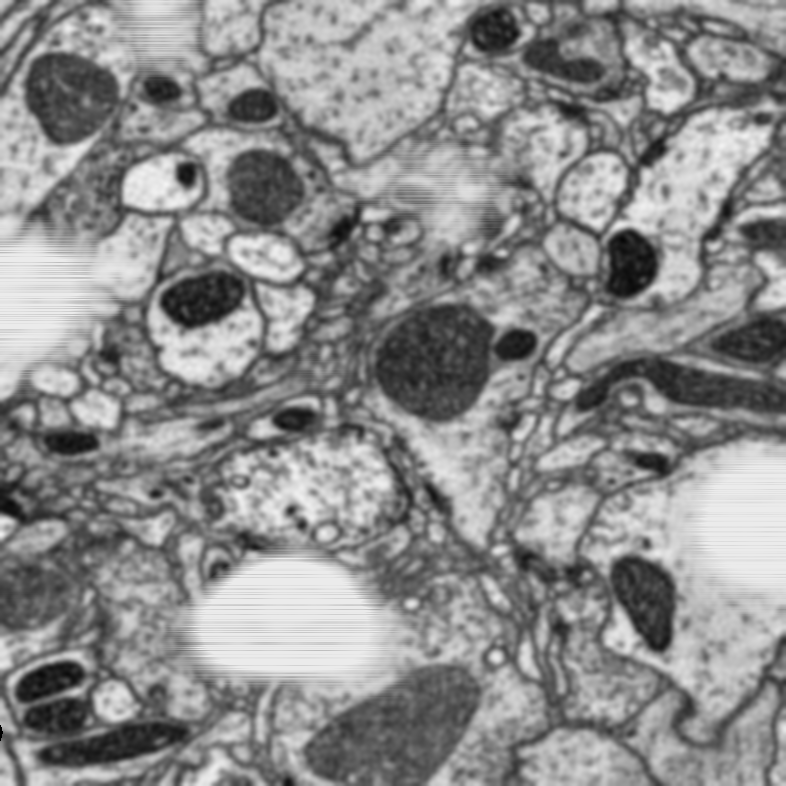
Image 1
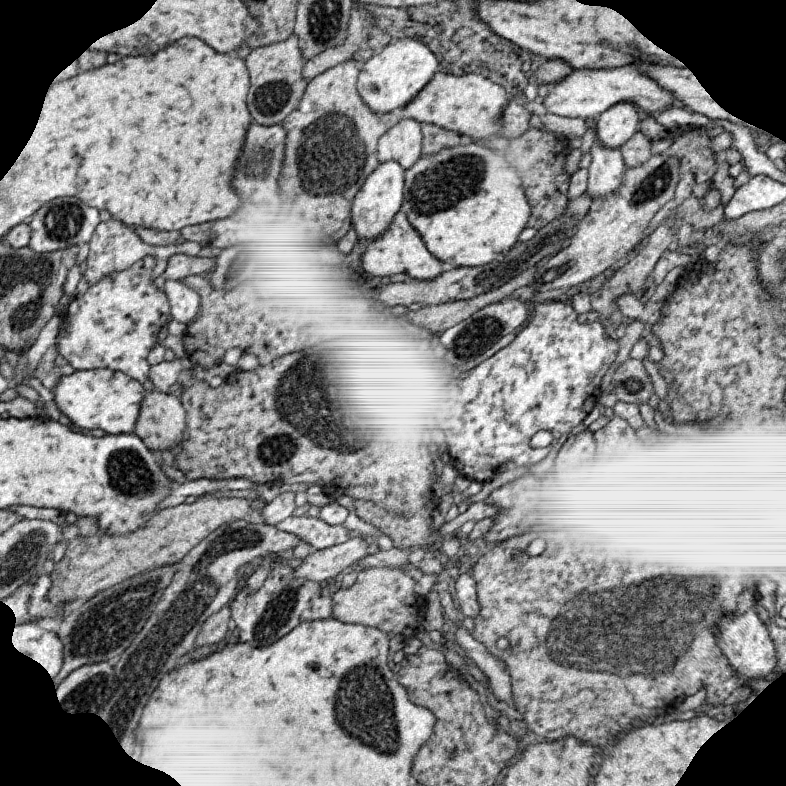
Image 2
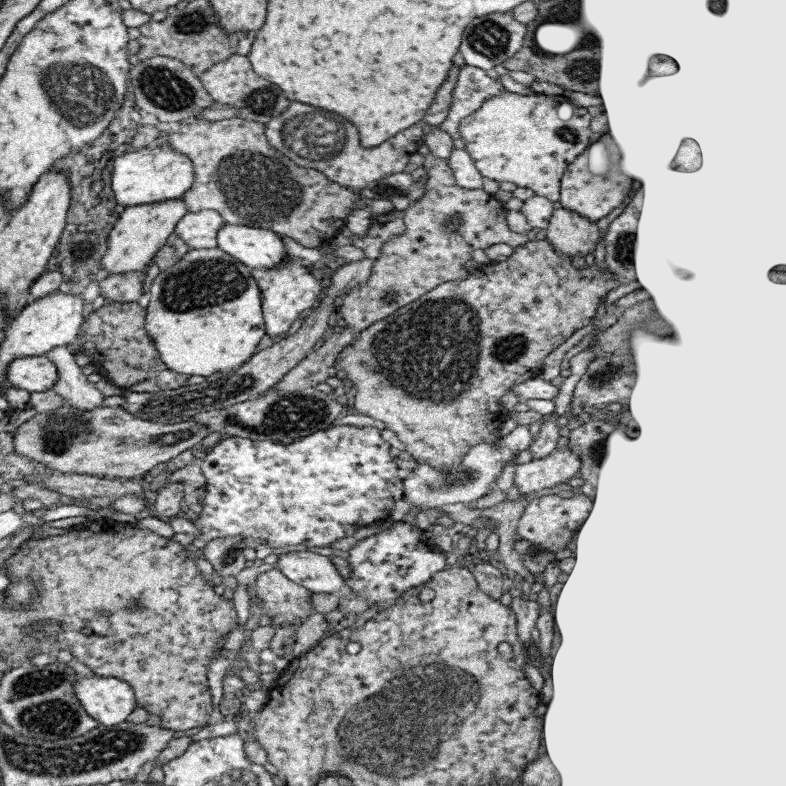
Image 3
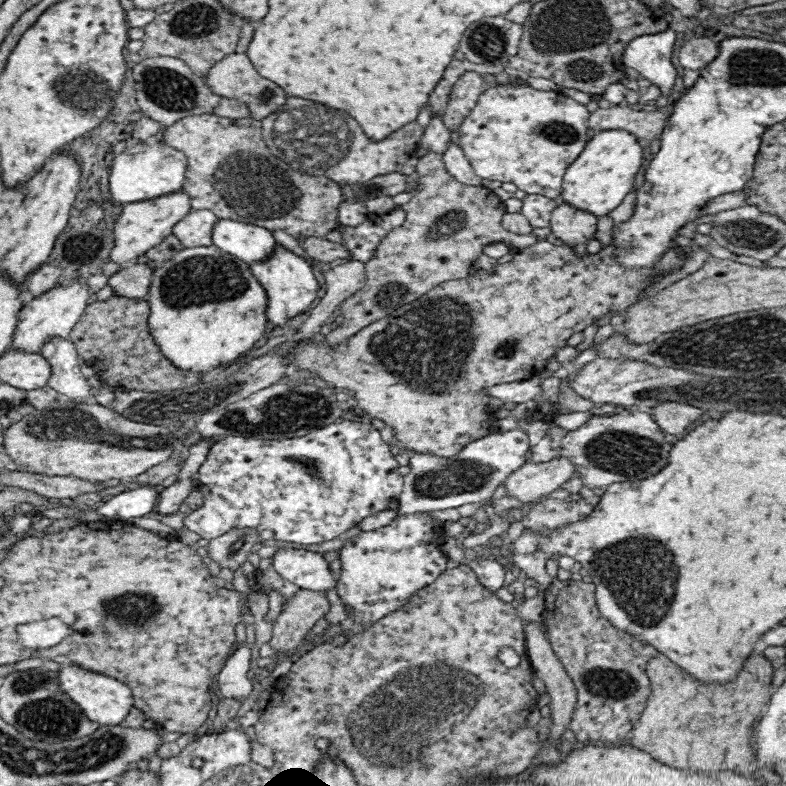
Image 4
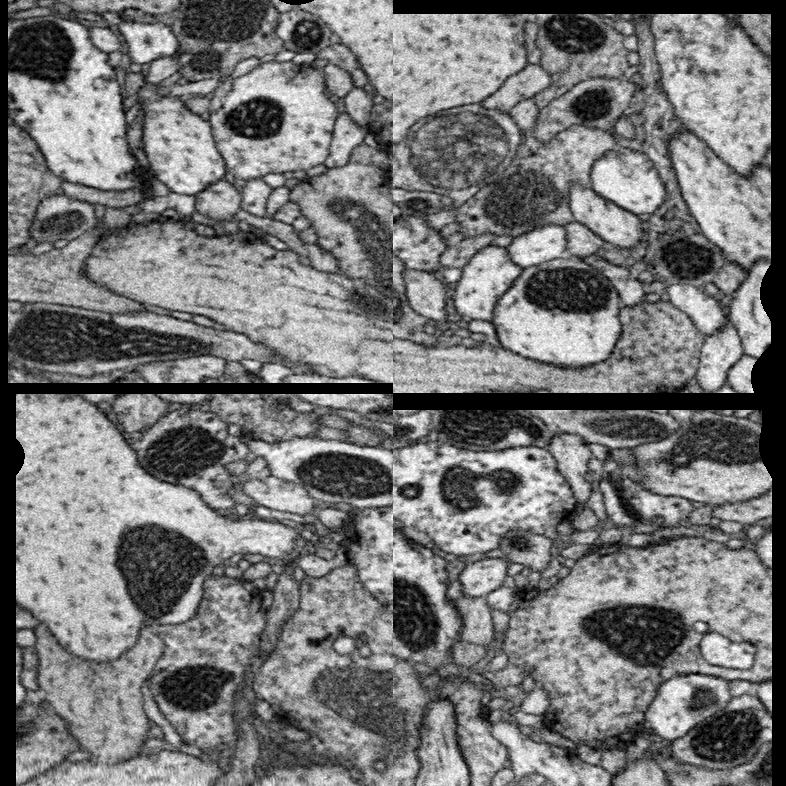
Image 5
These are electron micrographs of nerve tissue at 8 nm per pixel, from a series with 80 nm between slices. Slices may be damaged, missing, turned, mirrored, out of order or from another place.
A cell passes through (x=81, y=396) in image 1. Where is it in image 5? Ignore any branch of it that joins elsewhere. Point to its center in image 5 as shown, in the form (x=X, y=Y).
(x=720, y=352)

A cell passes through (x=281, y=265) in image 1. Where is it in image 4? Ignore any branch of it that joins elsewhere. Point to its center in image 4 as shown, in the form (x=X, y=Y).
(x=251, y=244)

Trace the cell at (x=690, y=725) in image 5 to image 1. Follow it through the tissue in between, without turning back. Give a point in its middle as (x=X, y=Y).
(x=112, y=703)

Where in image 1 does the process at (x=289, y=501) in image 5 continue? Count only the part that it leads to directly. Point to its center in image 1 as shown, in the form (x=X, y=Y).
(x=576, y=451)

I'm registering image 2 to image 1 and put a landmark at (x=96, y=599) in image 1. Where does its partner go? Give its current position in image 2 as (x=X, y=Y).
(x=745, y=315)

